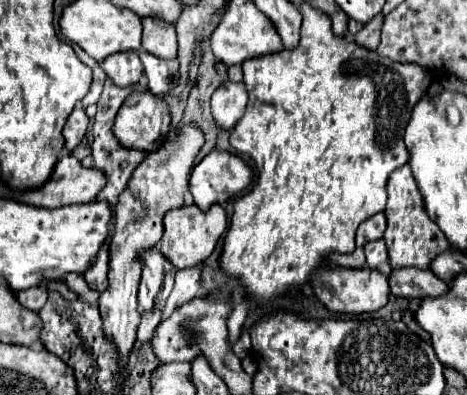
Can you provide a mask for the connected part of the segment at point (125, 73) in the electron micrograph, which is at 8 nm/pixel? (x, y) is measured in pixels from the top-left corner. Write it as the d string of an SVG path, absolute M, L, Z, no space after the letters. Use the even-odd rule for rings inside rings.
M135 50L111 54L111 58L105 58L101 62L105 74L117 84L117 86L131 86L137 84L143 76L143 66L139 60L139 54Z

